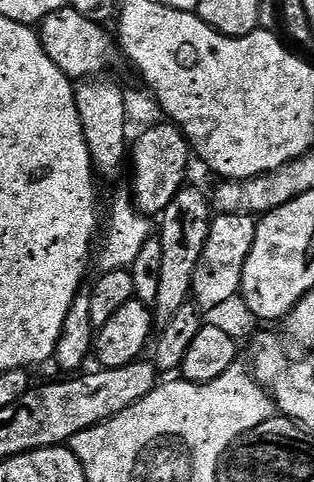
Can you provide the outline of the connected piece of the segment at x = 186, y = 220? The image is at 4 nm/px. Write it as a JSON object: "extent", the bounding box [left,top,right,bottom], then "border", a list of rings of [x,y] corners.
{"extent":[155,184,215,328],"border":[[[192,184],[182,186],[178,194],[170,202],[164,203],[165,215],[159,222],[159,237],[163,246],[163,262],[159,273],[158,290],[155,293],[155,322],[164,328],[179,312],[185,303],[190,301],[195,280],[195,268],[199,264],[199,256],[203,256],[203,248],[207,244],[209,229],[215,217],[214,207],[208,193],[196,190]]]}

